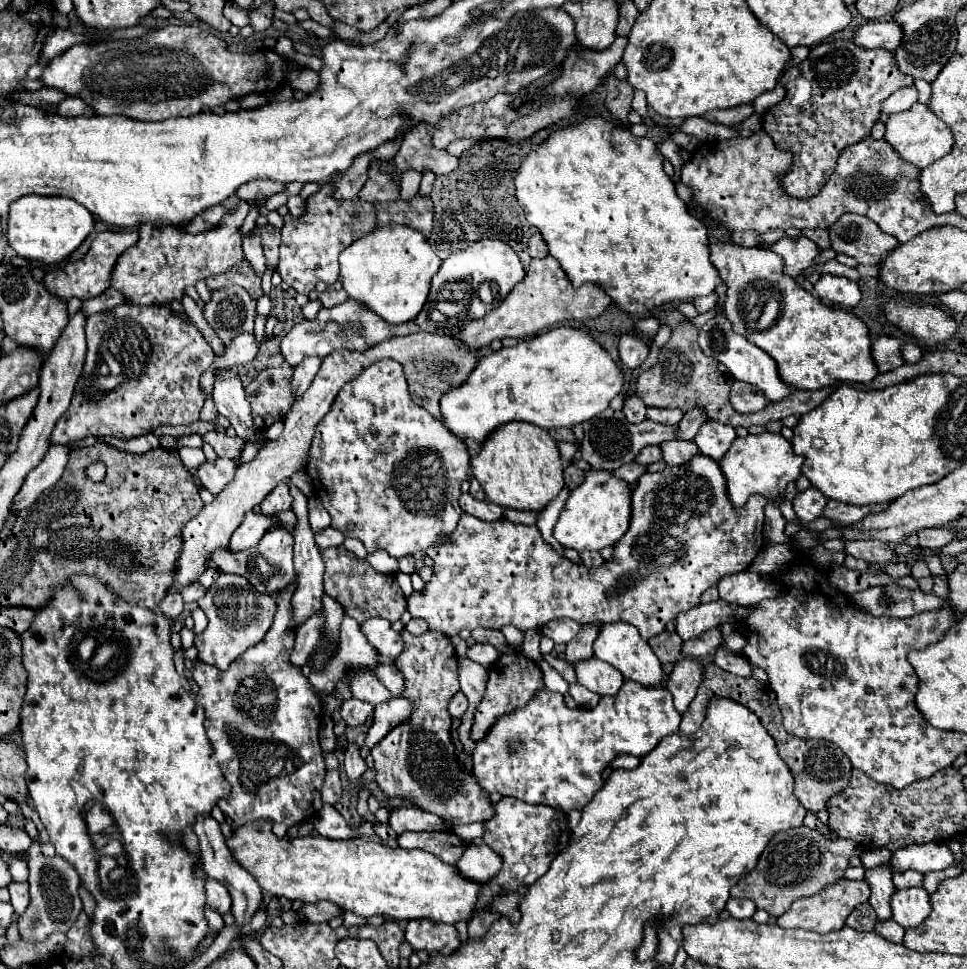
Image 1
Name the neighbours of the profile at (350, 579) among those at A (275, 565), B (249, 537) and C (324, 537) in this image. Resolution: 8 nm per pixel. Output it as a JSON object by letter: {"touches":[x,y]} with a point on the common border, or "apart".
{"A":"apart","B":"apart","C":{"touches":[331,546]}}

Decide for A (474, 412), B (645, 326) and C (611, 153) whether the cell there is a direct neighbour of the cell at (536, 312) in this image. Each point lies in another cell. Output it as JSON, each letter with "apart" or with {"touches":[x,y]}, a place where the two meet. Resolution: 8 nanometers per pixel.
{"A":{"touches":[540,331]},"B":"apart","C":{"touches":[583,284]}}

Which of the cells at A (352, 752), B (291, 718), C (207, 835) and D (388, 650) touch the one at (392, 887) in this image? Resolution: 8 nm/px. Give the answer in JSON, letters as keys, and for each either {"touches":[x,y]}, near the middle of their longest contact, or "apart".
{"A":"apart","B":{"touches":[270,827]},"C":{"touches":[243,866]},"D":"apart"}

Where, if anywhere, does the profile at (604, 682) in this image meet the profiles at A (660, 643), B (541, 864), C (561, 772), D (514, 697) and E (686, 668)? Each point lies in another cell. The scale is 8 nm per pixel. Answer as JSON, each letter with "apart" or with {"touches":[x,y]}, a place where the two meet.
{"A":"apart","B":"apart","C":{"touches":[616,693]},"D":"apart","E":"apart"}

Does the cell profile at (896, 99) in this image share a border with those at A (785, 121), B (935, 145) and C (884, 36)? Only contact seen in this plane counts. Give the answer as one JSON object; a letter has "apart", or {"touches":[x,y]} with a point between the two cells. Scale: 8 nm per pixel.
{"A":{"touches":[892,93]},"B":{"touches":[904,110]},"C":"apart"}

